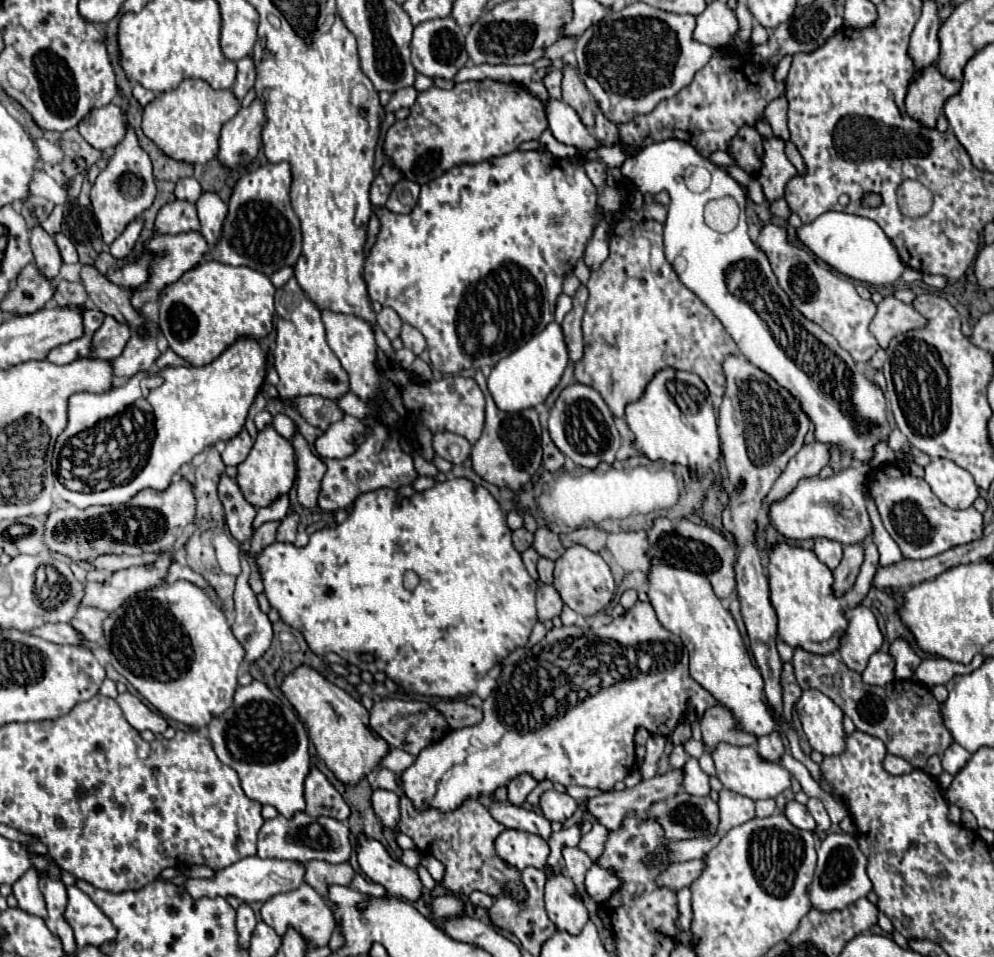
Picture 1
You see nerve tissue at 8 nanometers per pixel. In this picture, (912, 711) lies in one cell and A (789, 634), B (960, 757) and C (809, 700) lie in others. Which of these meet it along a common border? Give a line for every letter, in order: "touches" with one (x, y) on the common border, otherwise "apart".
A: touches (814, 652)
B: touches (946, 748)
C: touches (828, 697)

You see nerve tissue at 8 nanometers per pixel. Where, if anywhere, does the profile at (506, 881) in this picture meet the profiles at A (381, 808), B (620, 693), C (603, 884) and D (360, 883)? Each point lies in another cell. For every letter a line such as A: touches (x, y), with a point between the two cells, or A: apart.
A: touches (399, 812)
B: touches (435, 807)
C: apart
D: apart

